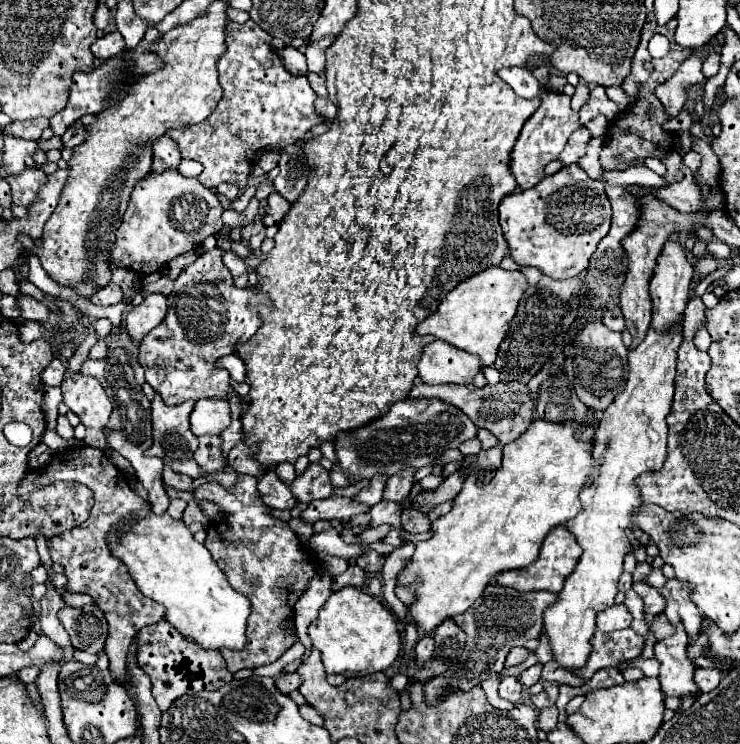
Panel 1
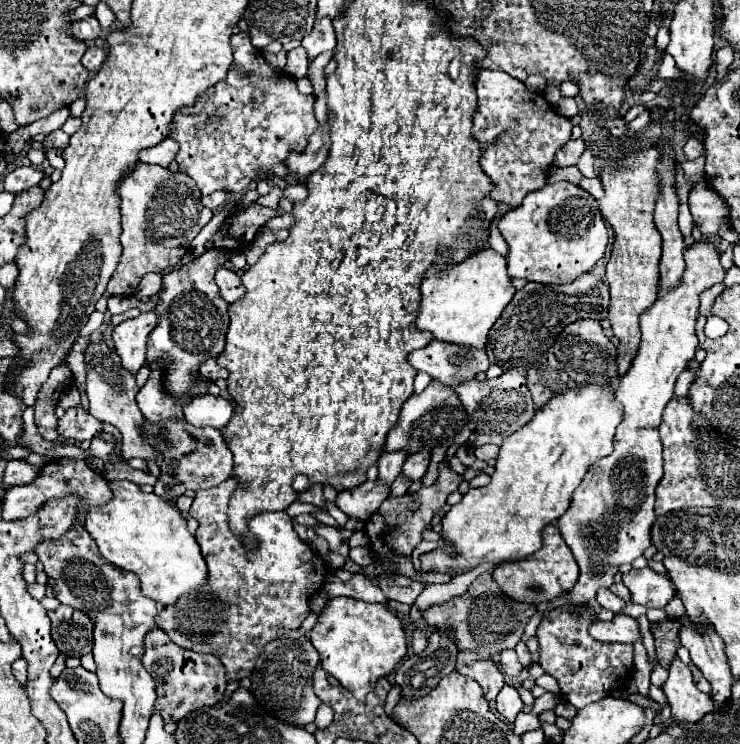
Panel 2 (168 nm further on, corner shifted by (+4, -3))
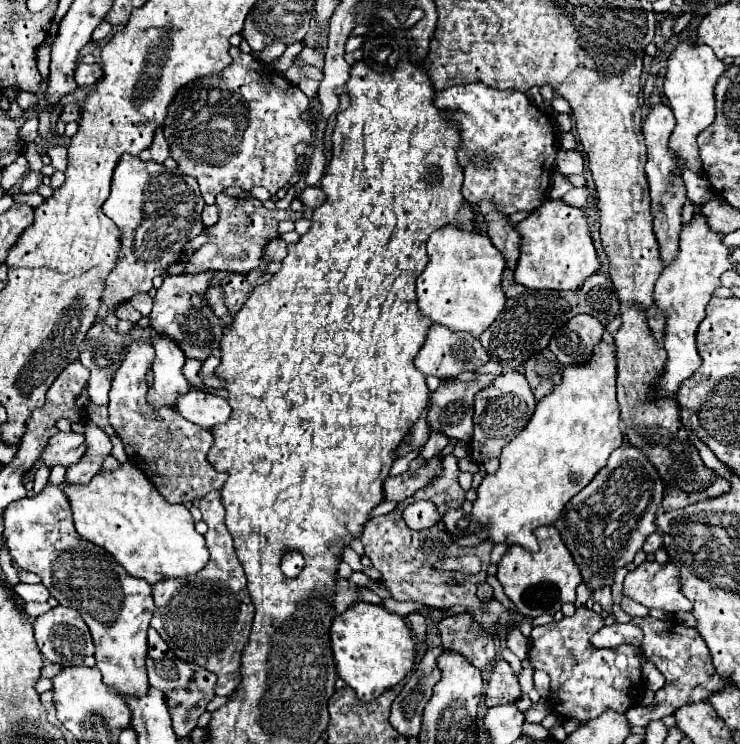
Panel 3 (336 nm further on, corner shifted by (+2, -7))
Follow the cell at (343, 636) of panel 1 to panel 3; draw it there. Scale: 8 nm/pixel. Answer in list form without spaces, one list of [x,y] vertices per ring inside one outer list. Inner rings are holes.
[[[354,602],[344,614],[334,618],[330,626],[330,644],[338,676],[356,690],[358,698],[364,702],[396,686],[412,670],[416,654],[412,630],[406,626],[404,618],[368,602]]]

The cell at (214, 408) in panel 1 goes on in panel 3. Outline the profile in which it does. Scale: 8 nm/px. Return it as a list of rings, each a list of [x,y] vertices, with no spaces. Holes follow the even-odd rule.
[[[190,390],[188,394],[180,396],[176,402],[176,410],[190,422],[202,428],[214,428],[216,424],[224,424],[230,418],[230,404],[216,396],[202,390]]]

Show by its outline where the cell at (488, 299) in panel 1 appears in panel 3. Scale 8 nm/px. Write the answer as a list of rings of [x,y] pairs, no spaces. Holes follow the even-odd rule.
[[[456,226],[436,230],[426,246],[430,260],[416,280],[420,314],[452,332],[468,332],[478,338],[500,316],[506,304],[506,294],[500,284],[506,266],[504,256],[492,246],[486,232],[468,232]]]

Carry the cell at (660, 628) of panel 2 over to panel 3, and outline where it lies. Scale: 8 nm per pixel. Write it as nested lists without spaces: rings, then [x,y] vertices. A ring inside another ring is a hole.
[[[652,616],[634,618],[632,622],[642,628],[642,632],[644,632],[642,650],[644,650],[646,658],[650,658],[656,664],[656,668],[664,674],[666,686],[656,692],[656,700],[652,706],[630,708],[626,712],[630,726],[644,726],[646,728],[650,722],[670,716],[682,704],[708,700],[708,696],[712,692],[716,692],[724,686],[724,680],[716,674],[716,670],[712,666],[712,658],[706,642],[700,638],[700,634],[694,628],[688,628],[688,626],[674,622],[674,620],[656,620]]]

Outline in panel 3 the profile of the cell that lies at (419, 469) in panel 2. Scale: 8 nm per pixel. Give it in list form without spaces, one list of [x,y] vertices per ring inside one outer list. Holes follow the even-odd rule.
[[[432,432],[430,438],[428,438],[428,442],[420,448],[420,454],[418,454],[418,456],[422,456],[424,460],[430,460],[430,458],[434,458],[446,444],[448,444],[448,438],[446,438],[444,434]]]

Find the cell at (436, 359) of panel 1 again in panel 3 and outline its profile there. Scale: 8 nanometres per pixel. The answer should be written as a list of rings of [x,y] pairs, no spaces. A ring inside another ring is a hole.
[[[432,324],[430,330],[428,330],[428,336],[426,336],[426,342],[424,346],[420,348],[414,364],[420,372],[424,372],[426,376],[438,376],[442,380],[450,380],[450,378],[456,378],[460,376],[462,372],[470,370],[470,372],[476,372],[482,364],[490,362],[486,350],[482,348],[480,340],[472,338],[470,334],[456,334],[456,332],[450,332],[448,328],[440,326],[440,324]]]

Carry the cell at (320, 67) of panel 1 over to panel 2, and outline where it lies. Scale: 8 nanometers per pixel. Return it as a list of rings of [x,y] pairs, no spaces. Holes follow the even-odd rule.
[[[330,18],[316,20],[312,32],[302,38],[302,46],[306,48],[310,60],[314,60],[320,52],[332,50],[336,46],[336,34],[332,28],[332,20]]]

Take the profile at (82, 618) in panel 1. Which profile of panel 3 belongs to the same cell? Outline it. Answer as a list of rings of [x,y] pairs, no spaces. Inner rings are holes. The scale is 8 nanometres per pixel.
[[[56,606],[50,612],[38,616],[34,620],[34,636],[38,642],[40,652],[46,660],[56,662],[60,666],[80,666],[86,656],[94,654],[94,644],[88,626],[80,618],[80,612],[66,606]]]

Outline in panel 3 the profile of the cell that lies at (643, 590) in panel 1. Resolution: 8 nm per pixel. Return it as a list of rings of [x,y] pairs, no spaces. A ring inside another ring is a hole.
[[[644,562],[624,578],[624,594],[646,608],[660,608],[664,612],[690,612],[692,602],[680,592],[680,572],[670,562],[660,566],[658,562]]]

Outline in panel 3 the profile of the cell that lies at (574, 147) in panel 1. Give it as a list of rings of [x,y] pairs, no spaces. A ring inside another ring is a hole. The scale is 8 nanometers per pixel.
[[[560,150],[556,156],[556,168],[562,174],[582,174],[584,156],[578,150]]]

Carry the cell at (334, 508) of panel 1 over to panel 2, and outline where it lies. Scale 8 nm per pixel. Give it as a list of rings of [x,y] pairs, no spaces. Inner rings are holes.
[[[372,480],[364,482],[354,490],[344,490],[342,494],[338,494],[336,506],[348,516],[354,516],[358,520],[368,520],[370,514],[374,514],[374,508],[378,508],[388,496],[390,496],[390,486]]]

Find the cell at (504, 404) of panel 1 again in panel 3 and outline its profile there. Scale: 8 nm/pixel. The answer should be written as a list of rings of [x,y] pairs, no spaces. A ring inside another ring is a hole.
[[[506,372],[506,374],[498,376],[492,382],[492,386],[486,386],[486,390],[476,394],[474,424],[478,428],[474,428],[474,436],[470,442],[472,460],[476,460],[480,464],[490,458],[498,458],[502,446],[506,446],[512,438],[516,438],[524,430],[524,426],[528,424],[528,420],[534,414],[534,408],[536,408],[534,394],[528,386],[524,374],[520,374],[520,372]]]

